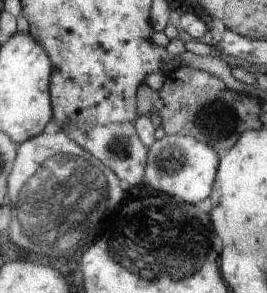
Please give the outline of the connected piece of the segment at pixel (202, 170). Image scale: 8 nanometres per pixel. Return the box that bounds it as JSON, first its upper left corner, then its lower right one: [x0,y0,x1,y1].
[143,134,219,205]

